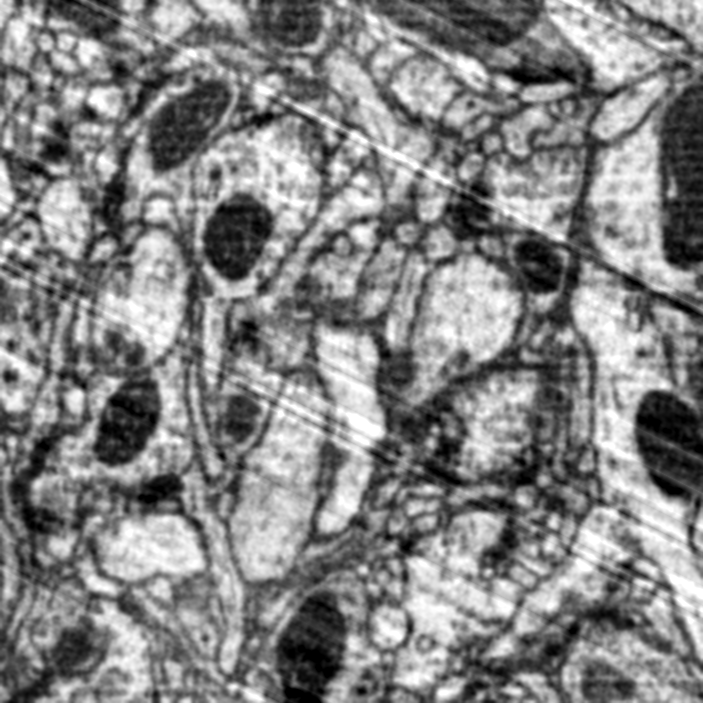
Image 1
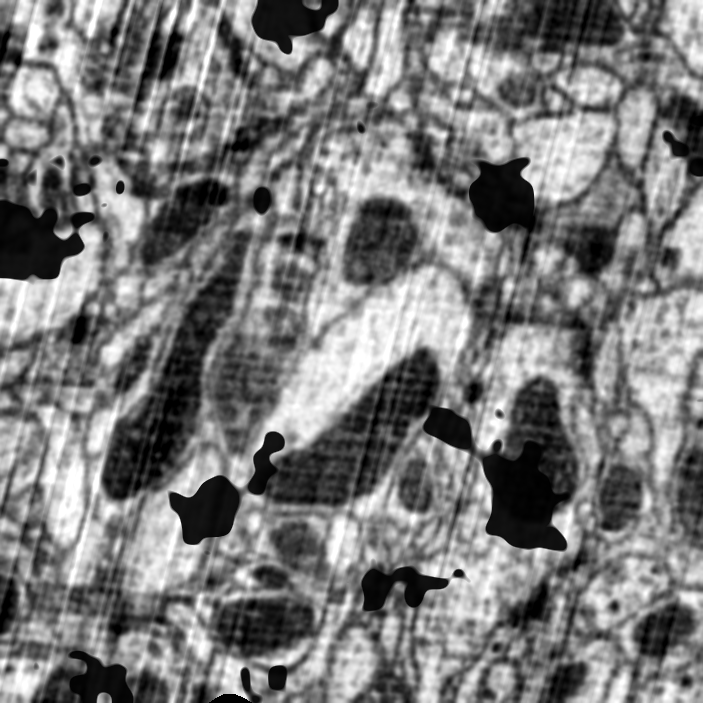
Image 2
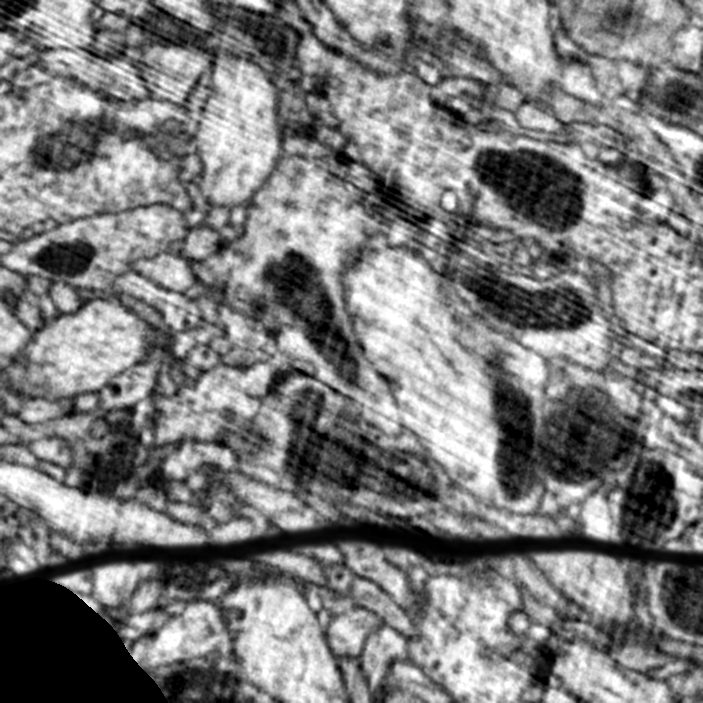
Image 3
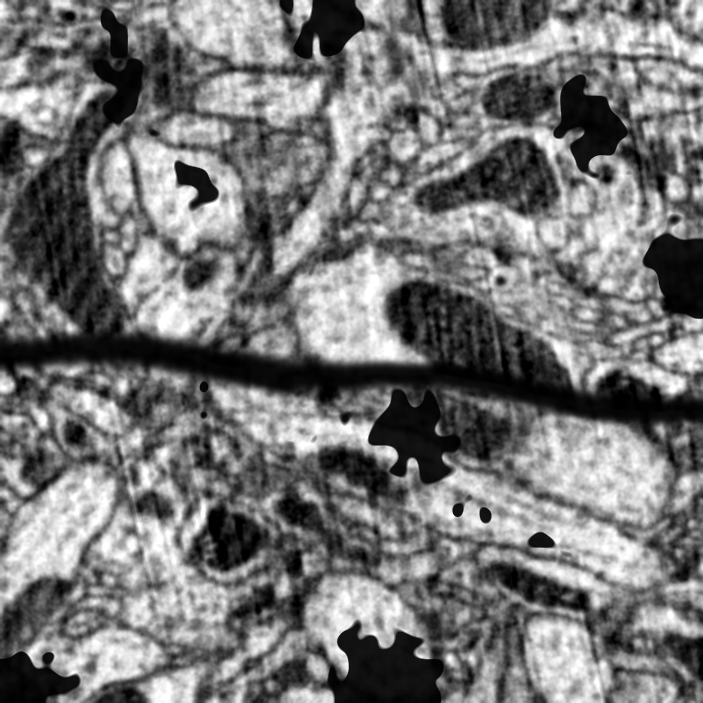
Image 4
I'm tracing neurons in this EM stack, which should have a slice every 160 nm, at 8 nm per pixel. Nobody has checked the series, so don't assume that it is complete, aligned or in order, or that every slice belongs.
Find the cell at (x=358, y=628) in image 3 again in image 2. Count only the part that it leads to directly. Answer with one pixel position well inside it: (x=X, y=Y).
(x=63, y=480)

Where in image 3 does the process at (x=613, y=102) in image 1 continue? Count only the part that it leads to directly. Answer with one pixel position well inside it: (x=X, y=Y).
(x=171, y=73)

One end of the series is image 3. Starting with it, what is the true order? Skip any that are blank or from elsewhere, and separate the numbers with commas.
3, 2, 4, 1

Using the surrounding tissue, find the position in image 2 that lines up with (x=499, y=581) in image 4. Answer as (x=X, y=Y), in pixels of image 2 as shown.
(x=108, y=395)

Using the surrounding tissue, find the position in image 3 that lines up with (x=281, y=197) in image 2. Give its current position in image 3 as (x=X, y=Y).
(x=233, y=390)

